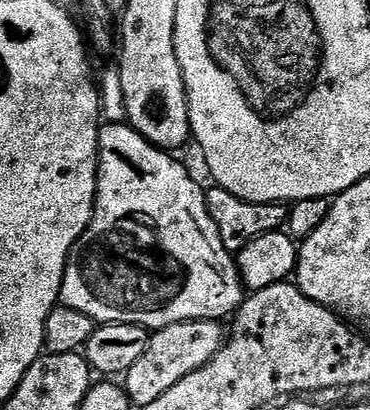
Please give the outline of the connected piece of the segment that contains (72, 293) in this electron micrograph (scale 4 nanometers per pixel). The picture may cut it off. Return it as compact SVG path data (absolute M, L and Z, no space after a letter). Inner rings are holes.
M103 123L98 130L98 189L94 199L94 213L84 230L84 234L72 246L70 256L66 260L66 269L62 279L61 307L80 310L80 314L88 314L98 324L138 324L147 330L167 328L180 322L189 320L217 320L219 322L233 317L242 305L244 299L244 285L242 276L238 272L238 261L235 253L224 246L220 238L220 230L216 230L216 222L212 222L212 214L208 214L206 205L206 188L198 185L190 177L190 172L177 160L177 155L149 144L129 123Z

